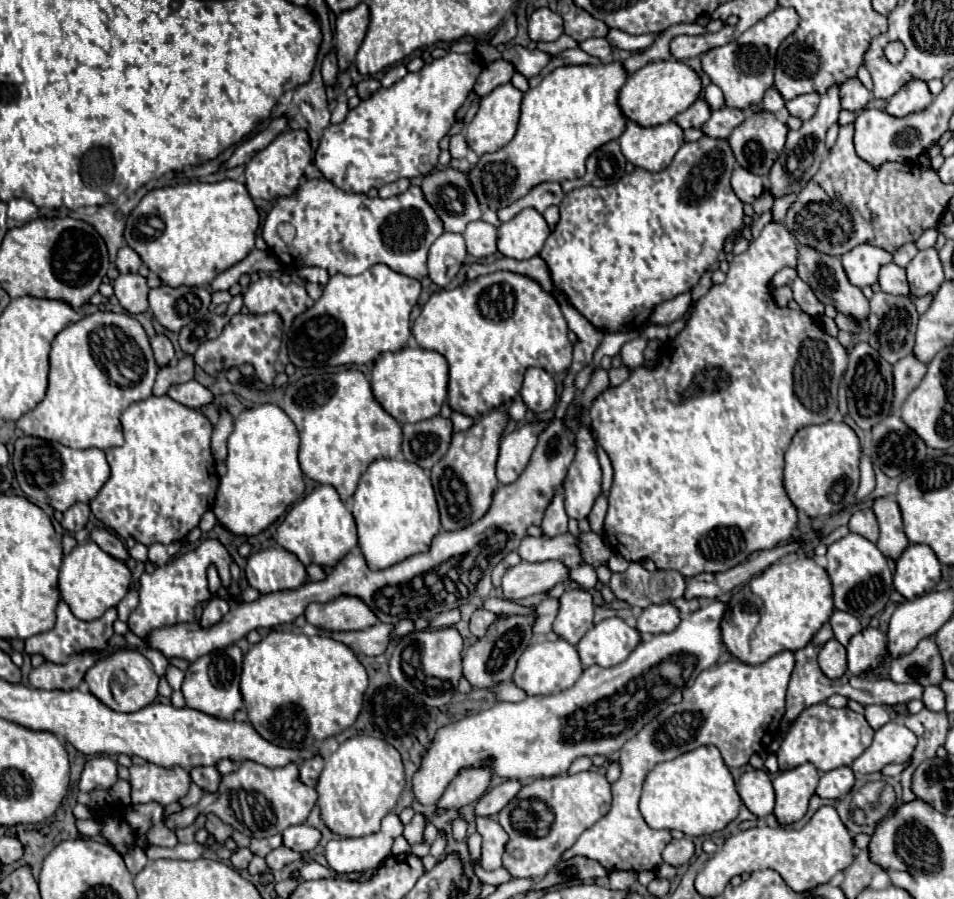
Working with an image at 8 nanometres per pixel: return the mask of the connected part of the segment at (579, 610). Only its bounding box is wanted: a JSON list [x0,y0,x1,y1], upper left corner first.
[553,588,593,644]

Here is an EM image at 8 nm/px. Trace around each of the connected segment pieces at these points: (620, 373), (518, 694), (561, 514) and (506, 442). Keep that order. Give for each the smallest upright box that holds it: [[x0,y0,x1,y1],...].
[[601,358,629,388],[495,682,527,702],[541,490,567,536],[497,422,545,484]]

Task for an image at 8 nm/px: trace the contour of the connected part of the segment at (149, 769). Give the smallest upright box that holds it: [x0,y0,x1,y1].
[129,764,191,804]

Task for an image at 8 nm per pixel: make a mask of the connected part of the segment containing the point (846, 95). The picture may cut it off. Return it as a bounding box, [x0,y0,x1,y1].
[839,78,871,112]

